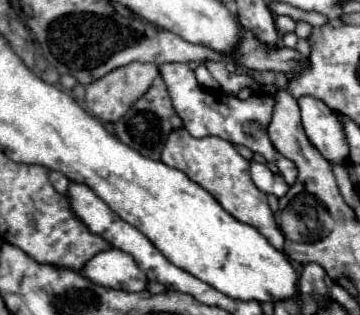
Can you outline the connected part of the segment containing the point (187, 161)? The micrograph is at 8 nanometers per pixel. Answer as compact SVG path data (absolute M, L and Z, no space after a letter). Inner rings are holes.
M185 128L173 130L163 146L161 160L167 166L173 166L177 170L183 170L193 182L203 186L219 204L239 222L245 222L253 228L257 228L271 246L277 250L283 250L285 236L275 224L273 212L267 204L267 194L261 192L249 176L249 162L235 150L235 146L223 138L217 136L205 136L205 138L193 138Z

